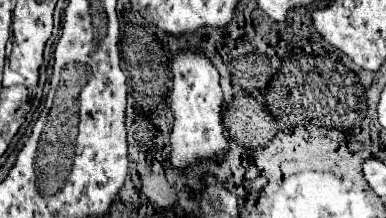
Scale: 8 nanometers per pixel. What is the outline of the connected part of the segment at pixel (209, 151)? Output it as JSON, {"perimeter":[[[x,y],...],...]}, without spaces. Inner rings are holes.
{"perimeter":[[[181,52],[173,62],[173,90],[171,108],[175,124],[171,132],[169,162],[175,170],[183,172],[201,160],[221,162],[225,158],[229,140],[223,136],[223,92],[219,86],[219,72],[201,52]]]}

